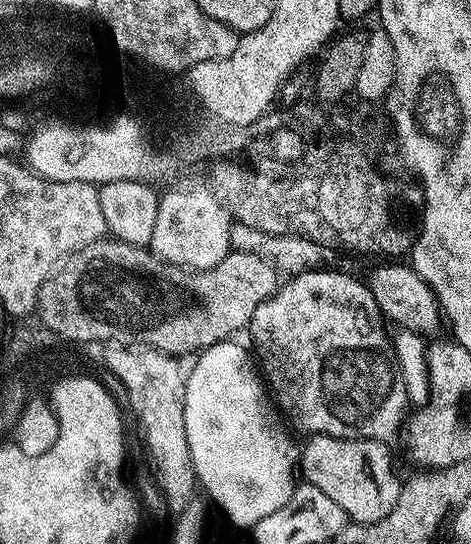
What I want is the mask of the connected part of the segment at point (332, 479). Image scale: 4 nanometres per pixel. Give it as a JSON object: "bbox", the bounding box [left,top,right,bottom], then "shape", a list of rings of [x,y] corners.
{"bbox":[298,435,401,525],"shape":[[[330,435],[309,436],[308,441],[298,453],[298,469],[303,480],[309,485],[318,487],[318,491],[329,499],[334,499],[338,507],[348,516],[349,522],[358,525],[369,525],[378,523],[394,511],[394,503],[398,503],[400,494],[401,478],[396,478],[396,473],[392,470],[392,453],[387,444],[382,441],[371,441],[370,439],[338,439]]]}

